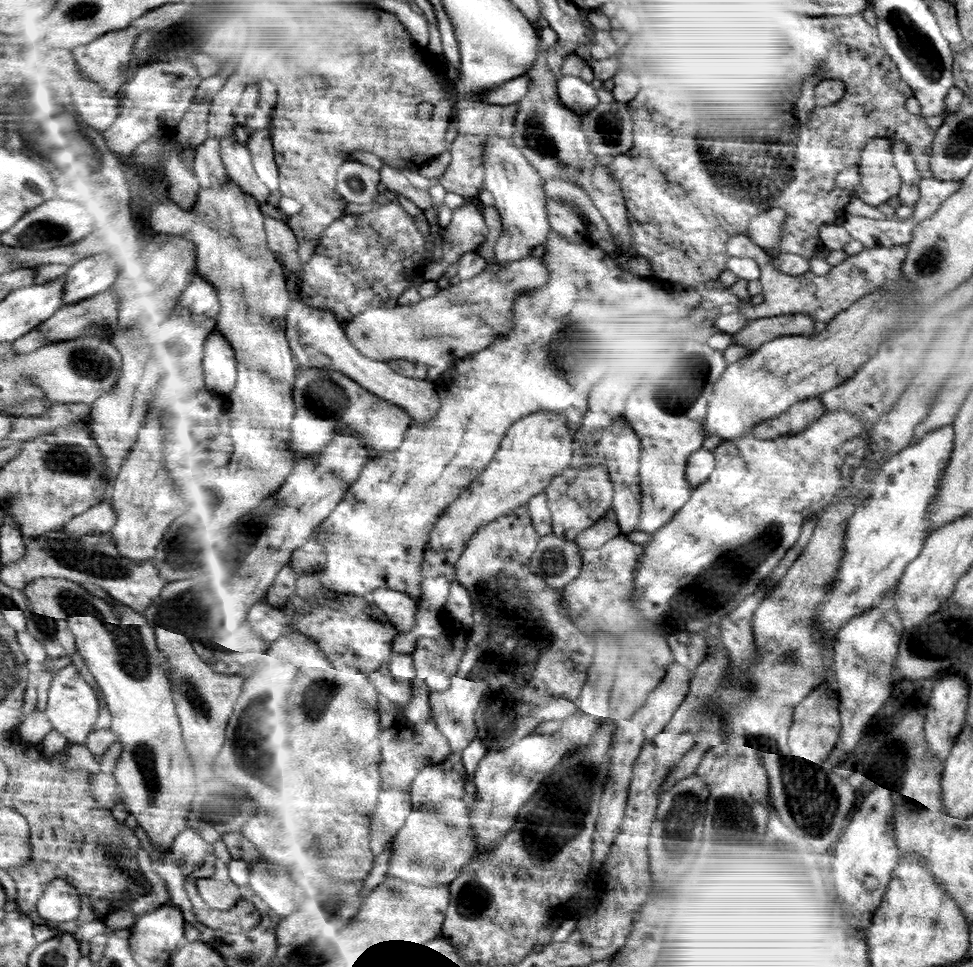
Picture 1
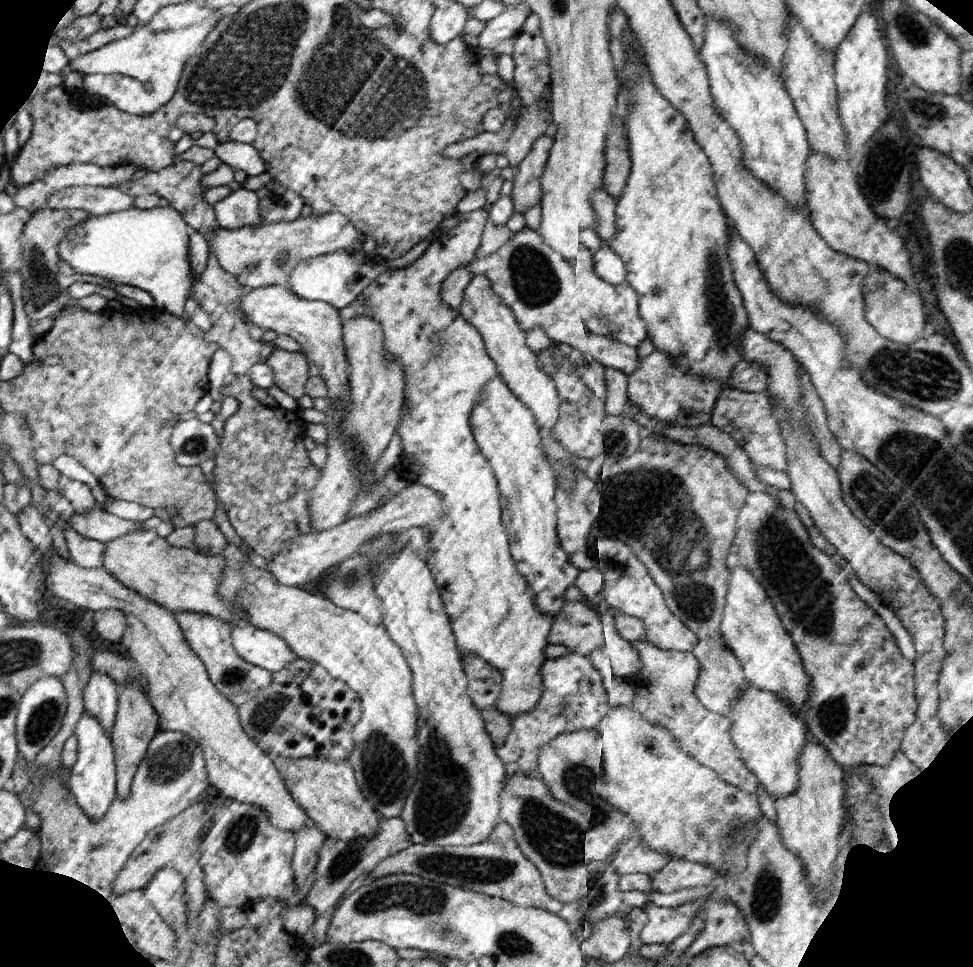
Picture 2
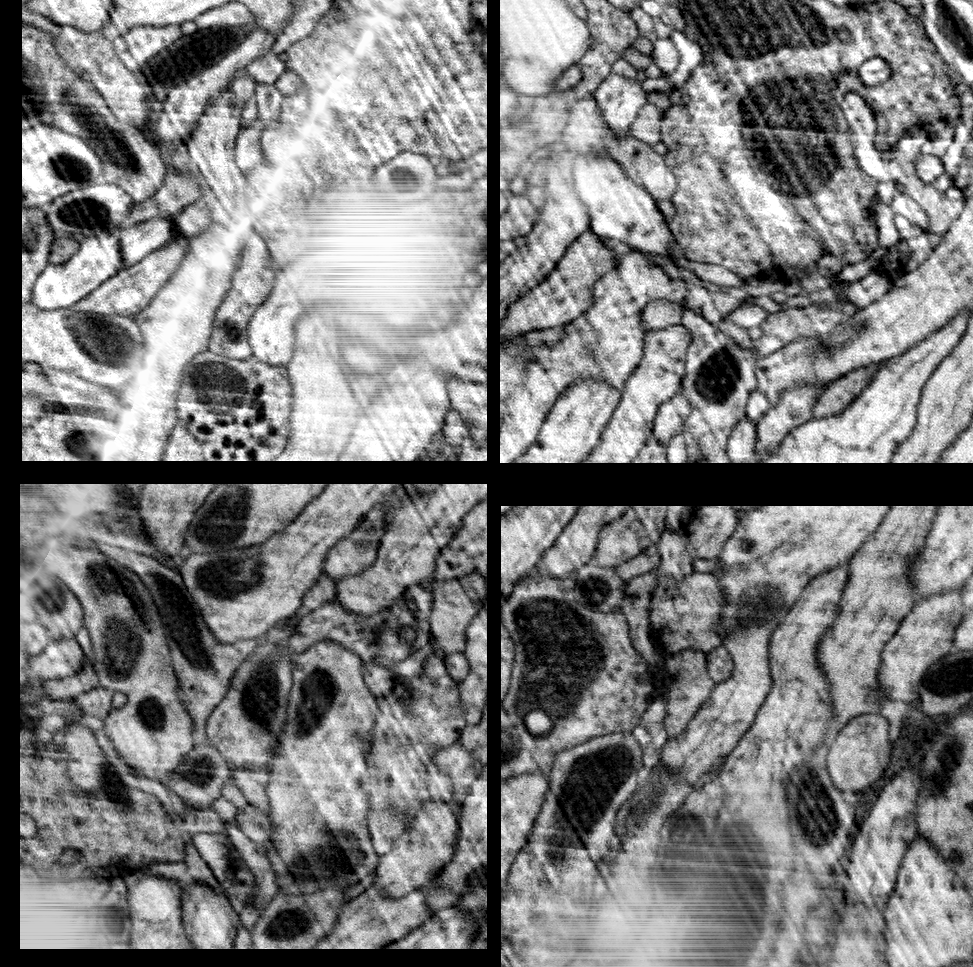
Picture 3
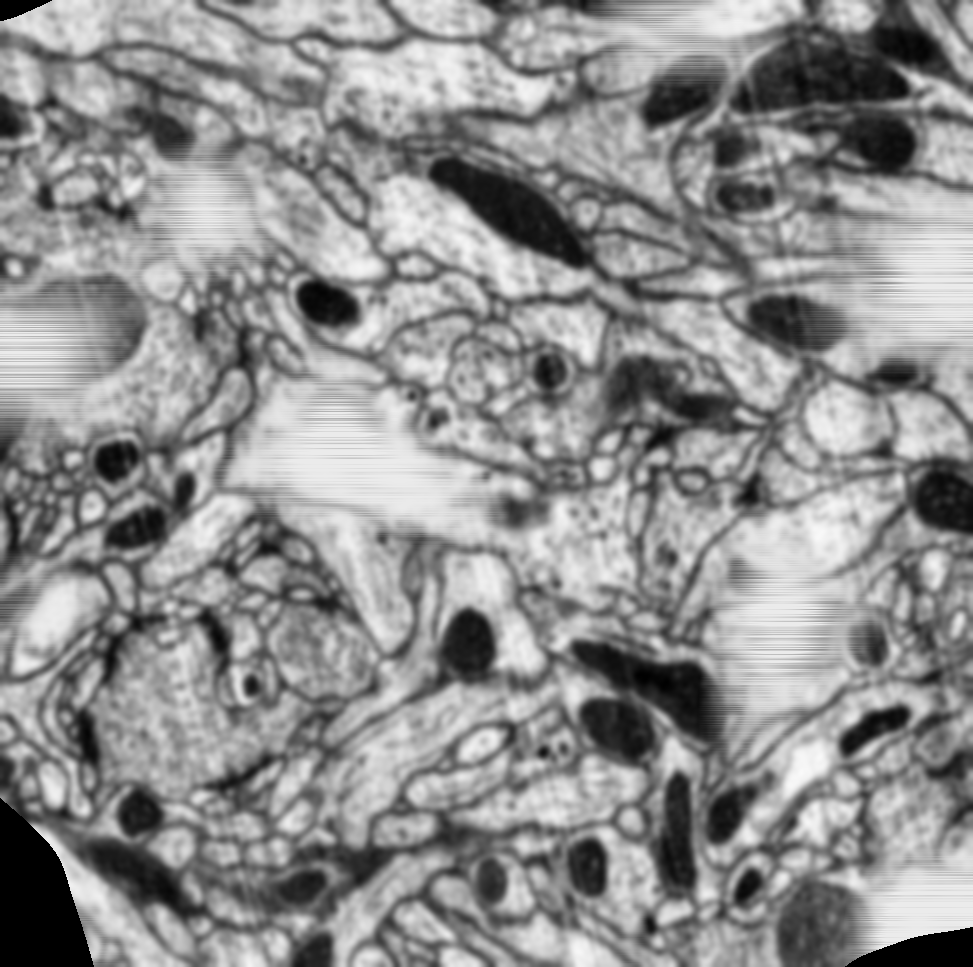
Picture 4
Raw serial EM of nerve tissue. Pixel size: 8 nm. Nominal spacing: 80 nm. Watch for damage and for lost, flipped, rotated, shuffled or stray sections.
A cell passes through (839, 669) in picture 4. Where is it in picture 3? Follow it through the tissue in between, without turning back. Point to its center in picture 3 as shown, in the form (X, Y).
(204, 667)

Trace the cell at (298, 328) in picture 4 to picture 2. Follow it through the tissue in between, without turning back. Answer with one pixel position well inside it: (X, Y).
(505, 340)

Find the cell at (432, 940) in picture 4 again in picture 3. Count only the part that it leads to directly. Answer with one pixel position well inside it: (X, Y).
(137, 242)

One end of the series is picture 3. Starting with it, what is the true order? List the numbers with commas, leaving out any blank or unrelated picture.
3, 2, 1, 4

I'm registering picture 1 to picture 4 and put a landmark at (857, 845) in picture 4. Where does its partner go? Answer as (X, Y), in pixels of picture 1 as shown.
(44, 730)

